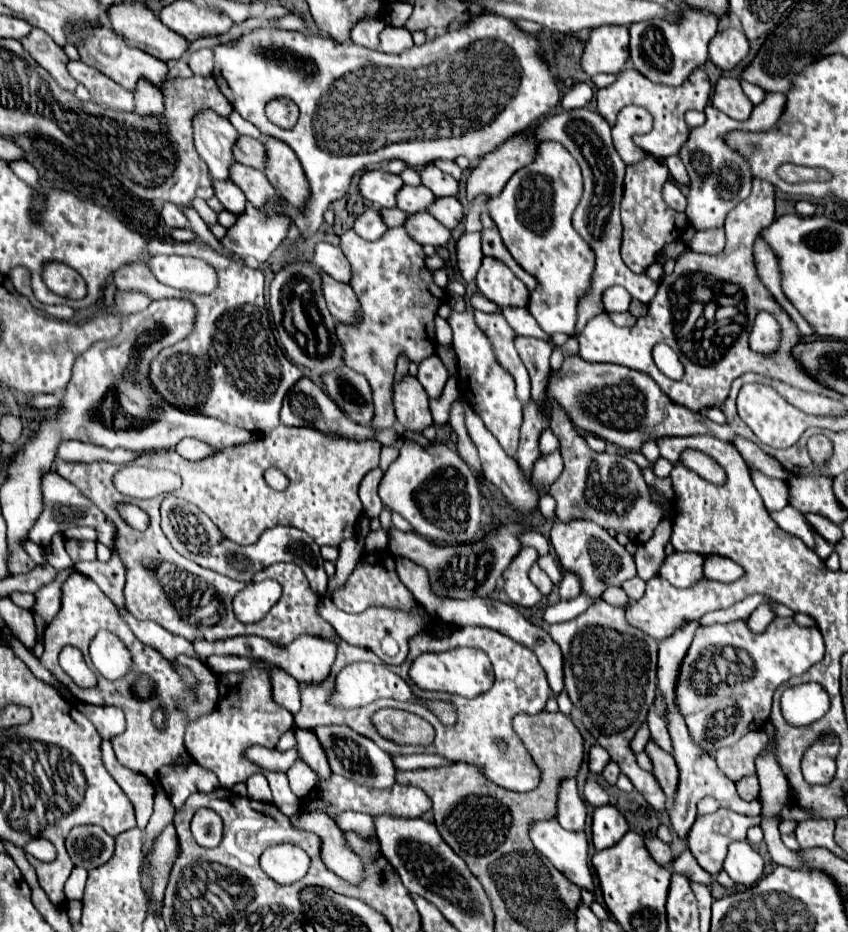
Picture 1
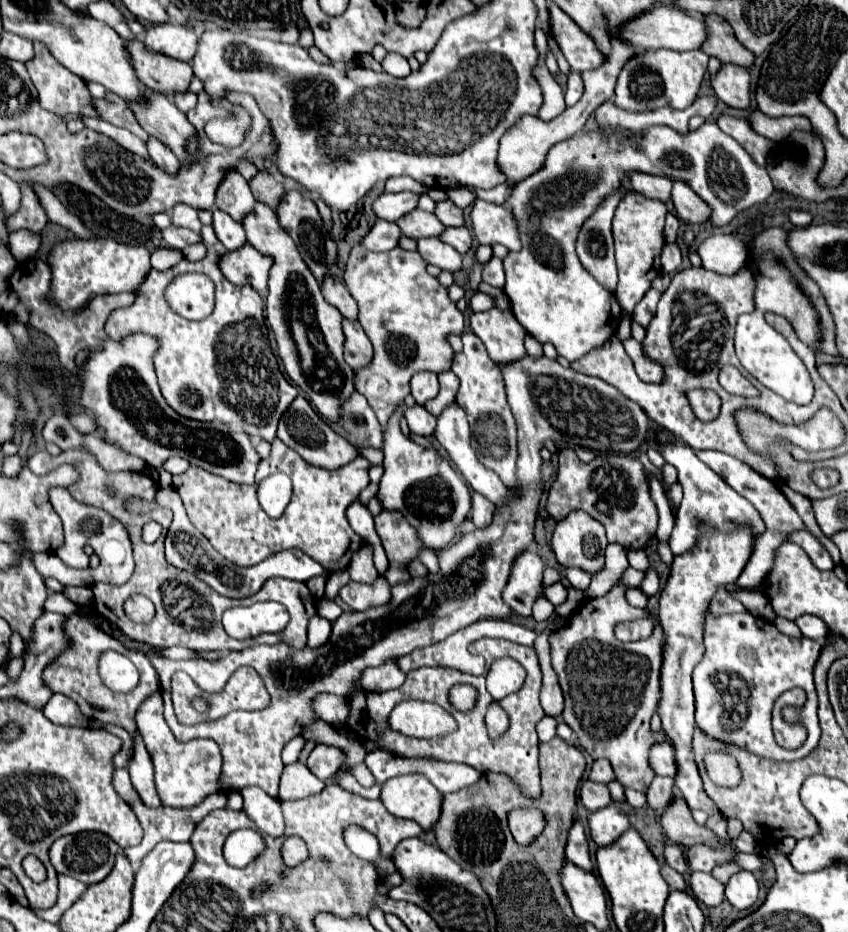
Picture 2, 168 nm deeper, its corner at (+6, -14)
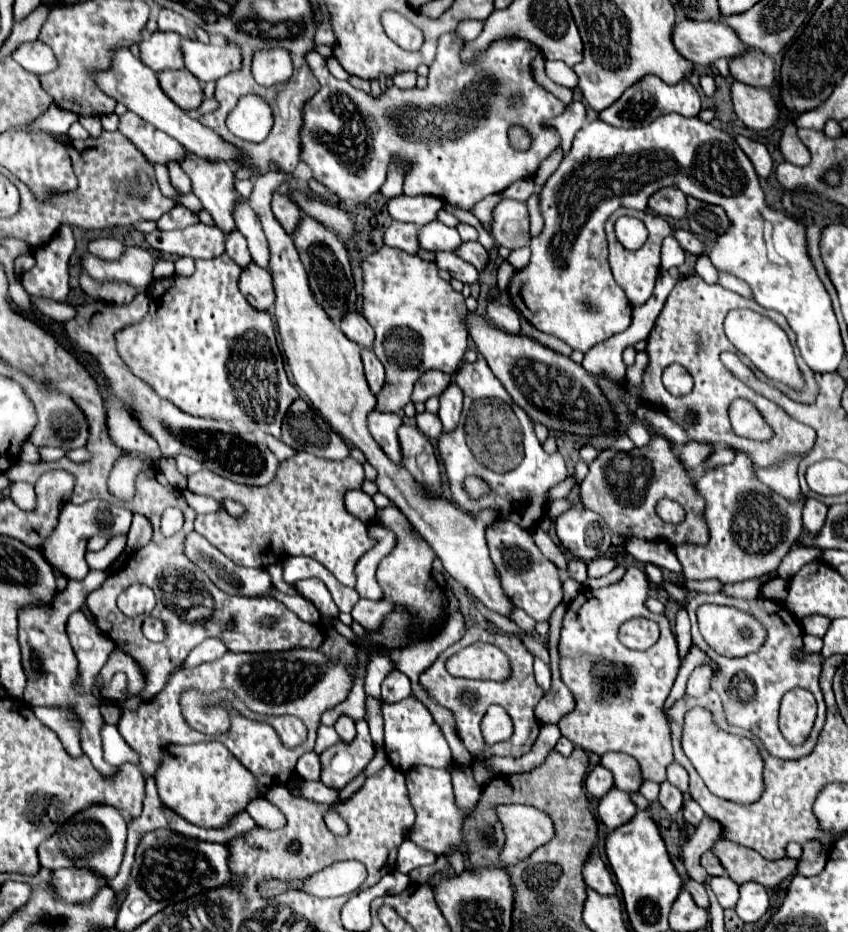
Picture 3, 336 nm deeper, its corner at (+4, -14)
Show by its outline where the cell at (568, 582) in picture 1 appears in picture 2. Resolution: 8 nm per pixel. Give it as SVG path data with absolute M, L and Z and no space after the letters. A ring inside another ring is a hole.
M568 568L566 570L566 580L572 584L572 588L576 590L586 590L590 584L590 576L578 568Z

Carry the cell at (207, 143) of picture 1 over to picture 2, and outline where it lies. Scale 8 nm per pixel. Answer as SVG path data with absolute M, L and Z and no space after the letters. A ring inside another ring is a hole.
M234 168L226 170L222 184L218 186L218 192L216 192L216 208L224 210L234 220L242 222L244 214L248 214L252 210L254 200L256 198L252 196L250 186L244 180L244 176Z

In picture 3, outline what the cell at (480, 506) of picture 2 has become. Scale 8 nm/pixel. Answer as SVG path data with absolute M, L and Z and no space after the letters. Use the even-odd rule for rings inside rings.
M502 522L488 528L488 548L496 570L502 576L504 590L512 598L514 606L522 608L536 622L548 622L552 610L562 602L562 580L558 568L542 556L540 548L534 544L530 532L522 530L514 522Z

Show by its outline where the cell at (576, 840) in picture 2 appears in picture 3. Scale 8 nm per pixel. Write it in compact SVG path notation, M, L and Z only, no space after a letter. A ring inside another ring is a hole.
M596 852L588 858L582 872L584 872L584 880L586 880L588 888L600 892L602 896L614 896L616 894L616 884L612 880L612 874Z

